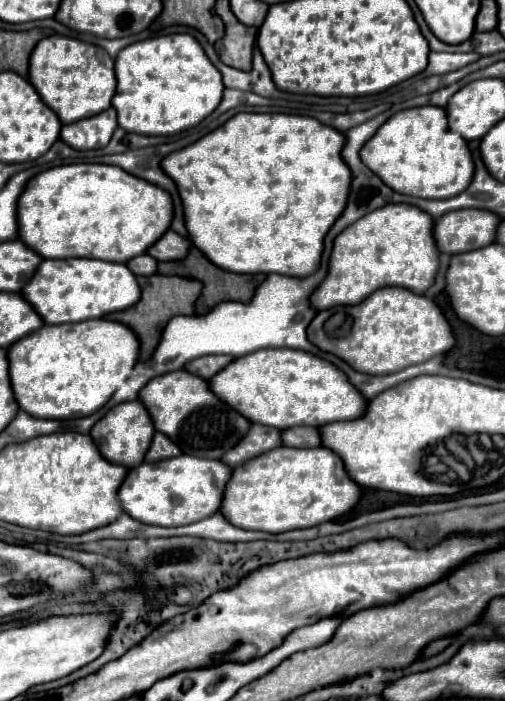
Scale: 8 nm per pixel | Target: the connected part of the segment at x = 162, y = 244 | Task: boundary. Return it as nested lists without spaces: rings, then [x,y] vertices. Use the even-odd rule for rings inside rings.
[[[169,230],[163,238],[159,238],[147,252],[157,258],[159,262],[167,262],[167,260],[183,260],[189,254],[191,248],[191,240]]]

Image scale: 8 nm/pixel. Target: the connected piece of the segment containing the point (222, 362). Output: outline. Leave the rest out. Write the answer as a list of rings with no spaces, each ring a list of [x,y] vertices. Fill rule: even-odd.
[[[209,356],[209,358],[197,358],[193,362],[189,362],[189,366],[185,366],[185,370],[189,370],[191,374],[197,374],[201,378],[213,378],[217,372],[221,372],[227,364],[231,364],[235,358],[229,356]]]

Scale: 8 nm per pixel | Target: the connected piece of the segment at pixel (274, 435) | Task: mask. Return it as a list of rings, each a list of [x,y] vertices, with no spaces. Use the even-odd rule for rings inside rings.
[[[253,424],[253,430],[249,430],[249,438],[245,438],[245,442],[241,442],[241,446],[237,446],[237,450],[229,450],[229,454],[225,454],[225,458],[221,458],[221,460],[229,462],[229,466],[241,466],[247,460],[251,460],[259,454],[265,454],[273,448],[279,448],[279,446],[283,446],[279,428]]]

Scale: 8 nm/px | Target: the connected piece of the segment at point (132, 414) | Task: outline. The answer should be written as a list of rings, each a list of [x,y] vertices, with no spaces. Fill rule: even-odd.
[[[133,400],[133,402],[123,402],[113,406],[91,430],[91,436],[99,448],[99,452],[103,454],[103,458],[107,458],[109,462],[133,468],[139,466],[145,458],[145,452],[151,446],[151,440],[155,436],[155,426],[153,420],[147,412],[147,408],[143,406],[143,402]]]

